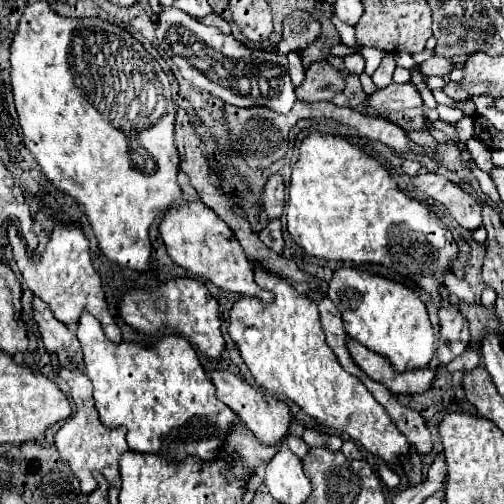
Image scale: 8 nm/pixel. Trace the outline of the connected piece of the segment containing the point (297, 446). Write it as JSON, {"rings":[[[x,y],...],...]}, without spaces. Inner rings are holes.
{"rings":[[[289,434],[289,436],[287,436],[287,444],[289,444],[289,450],[295,452],[299,458],[305,458],[305,454],[309,452],[309,446],[305,444],[305,440],[303,440],[301,436]]]}

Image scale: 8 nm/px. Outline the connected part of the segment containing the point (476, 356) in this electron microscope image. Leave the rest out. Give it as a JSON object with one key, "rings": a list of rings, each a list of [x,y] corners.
{"rings":[[[468,346],[463,354],[461,354],[459,357],[455,358],[453,361],[451,361],[447,366],[447,370],[449,372],[455,371],[457,368],[460,369],[460,371],[467,371],[467,370],[473,370],[473,368],[476,368],[479,363],[481,362],[481,353],[475,346]]]}

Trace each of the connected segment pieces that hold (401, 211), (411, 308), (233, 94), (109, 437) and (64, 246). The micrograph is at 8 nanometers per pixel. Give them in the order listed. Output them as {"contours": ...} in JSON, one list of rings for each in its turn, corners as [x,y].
{"contours":[[[[311,132],[299,146],[299,160],[291,172],[289,202],[285,208],[287,230],[291,238],[311,256],[341,262],[373,262],[393,268],[397,274],[407,276],[429,294],[447,296],[443,284],[443,272],[457,258],[457,244],[441,218],[437,218],[425,204],[409,198],[399,190],[389,174],[389,168],[367,156],[361,148],[353,146],[345,138]]],[[[343,266],[329,282],[329,298],[343,316],[345,332],[369,350],[391,360],[395,370],[425,368],[429,364],[435,346],[433,326],[423,300],[405,284],[373,272]]],[[[163,8],[159,16],[157,40],[185,80],[233,106],[265,106],[279,114],[287,114],[293,108],[297,96],[285,54],[247,48],[235,40],[233,34],[223,34],[219,28],[211,26],[205,26],[205,36],[197,36],[197,26],[205,24],[193,20],[185,12],[177,12],[177,8]]],[[[61,368],[57,374],[65,382],[67,390],[69,390],[69,400],[71,400],[73,412],[65,420],[65,424],[59,428],[59,432],[55,434],[55,446],[61,452],[61,456],[69,462],[73,474],[77,474],[77,478],[81,482],[81,490],[85,494],[91,494],[97,488],[97,480],[93,478],[93,470],[101,472],[107,466],[109,458],[117,458],[117,470],[119,470],[119,454],[127,450],[127,442],[125,442],[127,428],[123,428],[123,426],[107,428],[99,420],[95,404],[93,404],[93,388],[89,384],[89,378],[81,370],[65,370],[65,368]]],[[[13,222],[7,228],[7,236],[9,236],[9,242],[13,246],[13,256],[15,256],[15,262],[19,266],[23,280],[27,282],[29,290],[35,296],[39,296],[41,300],[45,300],[51,306],[57,320],[61,320],[63,324],[77,324],[81,312],[89,310],[101,322],[105,336],[111,342],[121,342],[121,330],[115,324],[113,316],[109,314],[109,308],[107,308],[107,302],[103,296],[103,288],[101,288],[101,278],[91,264],[89,240],[85,238],[81,224],[73,222],[73,224],[55,226],[51,236],[49,236],[49,242],[45,246],[45,252],[41,254],[39,260],[35,260],[33,254],[29,254],[25,250]]]]}

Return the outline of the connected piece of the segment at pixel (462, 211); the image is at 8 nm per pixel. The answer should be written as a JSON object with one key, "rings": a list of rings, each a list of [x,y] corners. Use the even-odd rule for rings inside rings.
{"rings":[[[431,172],[417,174],[413,176],[413,184],[415,188],[423,190],[431,198],[439,200],[451,212],[451,216],[461,224],[461,228],[475,232],[477,228],[483,226],[481,206],[477,204],[477,200],[471,198],[461,186],[453,184],[445,176],[431,174]]]}

